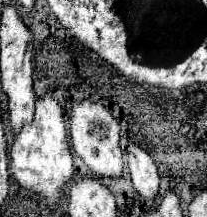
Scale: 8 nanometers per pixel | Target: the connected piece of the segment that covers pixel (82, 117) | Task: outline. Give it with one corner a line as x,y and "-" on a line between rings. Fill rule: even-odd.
81,101
71,111
71,145
77,157
83,161
87,171
103,179
119,179
123,175
123,151
119,143
119,123
113,115
95,101

